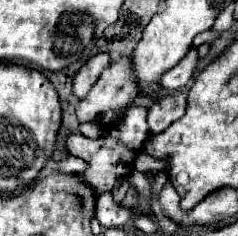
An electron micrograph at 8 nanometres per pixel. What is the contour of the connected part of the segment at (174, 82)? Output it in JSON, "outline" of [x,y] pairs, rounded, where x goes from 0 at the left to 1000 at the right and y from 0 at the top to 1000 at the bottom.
{"outline":[[[803,212],[794,237],[777,237],[735,288],[685,305],[668,356],[685,356],[685,373],[702,373],[702,381],[744,381],[744,373],[777,364],[803,339],[819,271],[828,271],[828,212]]]}

